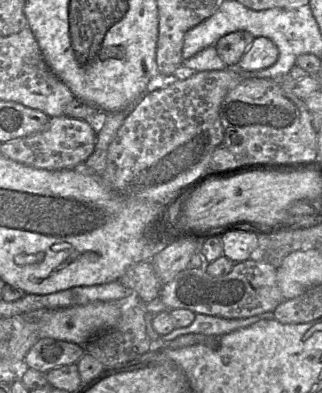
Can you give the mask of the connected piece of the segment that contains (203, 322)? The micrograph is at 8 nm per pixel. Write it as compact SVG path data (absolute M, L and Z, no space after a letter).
M267 311L240 319L227 319L206 314L196 314L194 321L189 326L175 328L169 334L162 336L156 347L162 347L163 342L169 342L181 335L190 333L202 333L208 337L220 337L265 319L274 319L274 313Z

